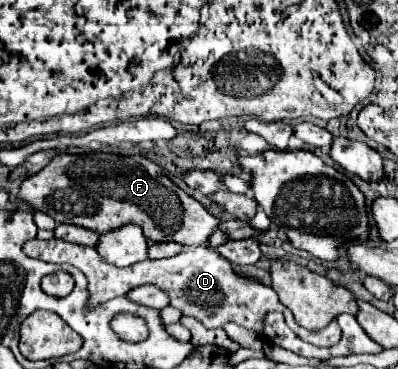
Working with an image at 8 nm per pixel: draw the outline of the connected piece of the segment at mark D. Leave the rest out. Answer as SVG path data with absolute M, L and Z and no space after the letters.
M30 239L24 243L24 253L28 257L36 257L40 261L48 261L48 263L68 263L78 267L90 285L90 295L92 295L92 303L100 303L106 299L114 299L124 295L126 291L140 287L140 285L158 285L160 289L166 291L166 295L170 297L170 305L180 309L182 315L194 317L198 319L204 327L208 329L216 329L216 327L224 327L226 323L236 323L240 327L246 327L250 331L254 331L256 335L262 337L262 319L266 317L268 311L280 311L286 317L288 327L306 343L312 343L316 347L330 347L334 345L334 323L330 323L326 329L322 331L306 331L302 327L296 325L290 309L286 309L280 301L278 295L272 287L260 283L258 279L240 275L234 271L230 261L224 261L224 257L212 249L208 245L208 241L204 245L198 247L188 247L182 253L168 257L168 259L146 259L142 263L134 263L130 267L116 267L116 265L108 265L104 261L100 261L98 253L92 247L84 247L84 245L74 245L68 241L60 241L60 239L50 239L50 241L40 241L40 239Z

